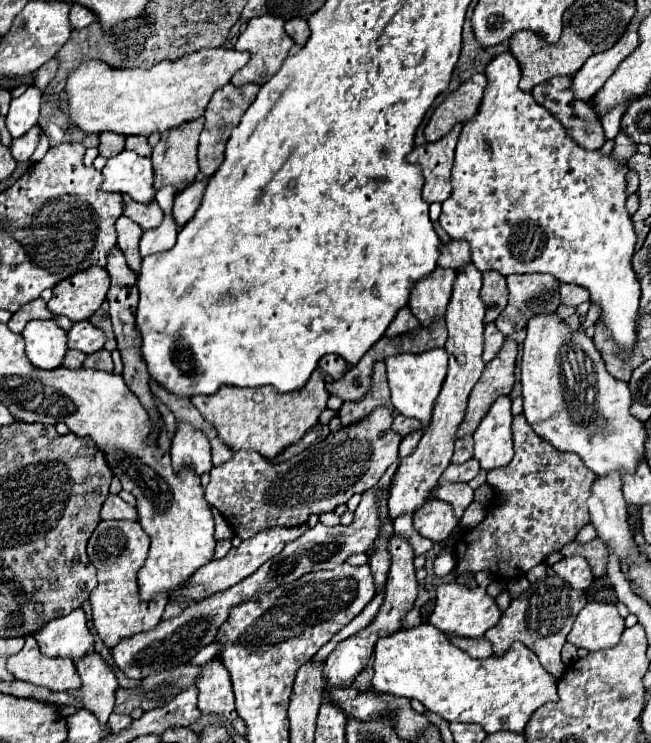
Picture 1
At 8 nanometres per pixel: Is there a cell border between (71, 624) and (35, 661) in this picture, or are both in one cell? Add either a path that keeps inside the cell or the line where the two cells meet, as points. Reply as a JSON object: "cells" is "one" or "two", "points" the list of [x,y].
{"cells":"two","points":[[33,635],[45,656],[51,658],[70,658],[74,665],[76,665]]}

